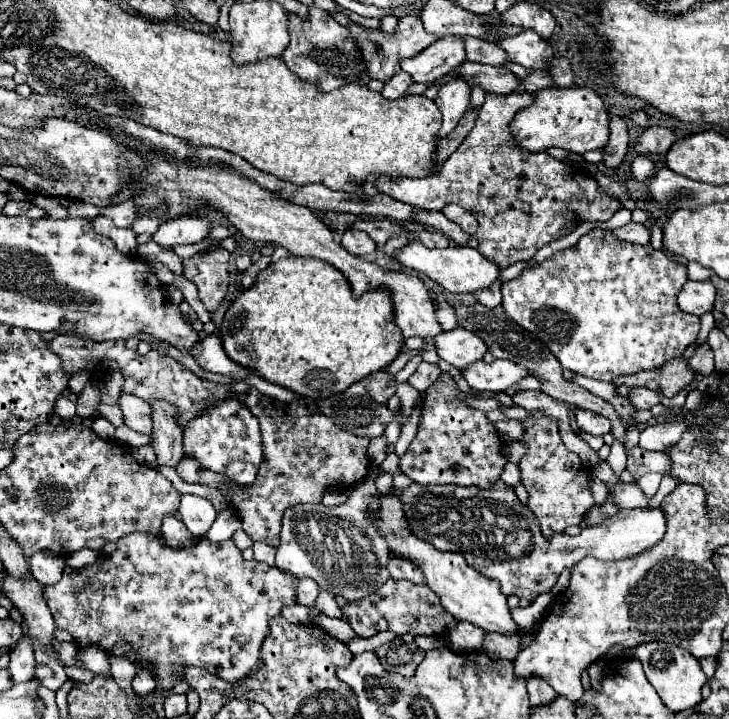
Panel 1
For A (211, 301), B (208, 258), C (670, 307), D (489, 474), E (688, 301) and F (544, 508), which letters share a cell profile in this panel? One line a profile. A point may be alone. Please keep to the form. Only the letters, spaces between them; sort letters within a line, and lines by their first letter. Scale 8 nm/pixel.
A B
C
D
E
F

